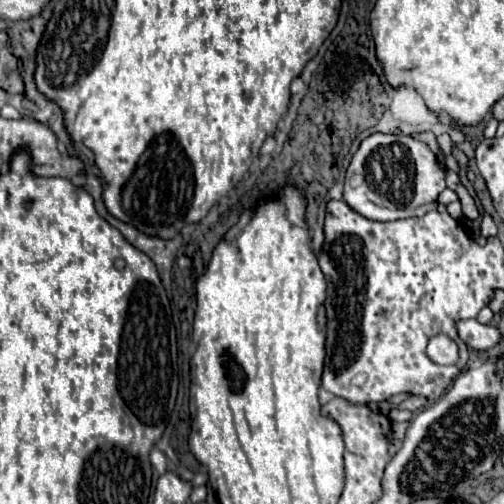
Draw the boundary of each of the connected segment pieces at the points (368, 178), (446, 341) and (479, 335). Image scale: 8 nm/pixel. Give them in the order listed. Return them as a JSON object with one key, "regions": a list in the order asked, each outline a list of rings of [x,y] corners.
{"regions":[[[[373,133],[361,141],[345,177],[343,199],[347,205],[373,221],[413,217],[417,207],[431,205],[445,189],[445,171],[435,153],[409,135]]],[[[437,335],[429,339],[427,355],[439,365],[453,365],[457,361],[457,345],[447,335]]],[[[461,319],[455,323],[459,337],[471,349],[491,349],[499,343],[499,331],[491,325],[483,325],[477,319]]]]}

